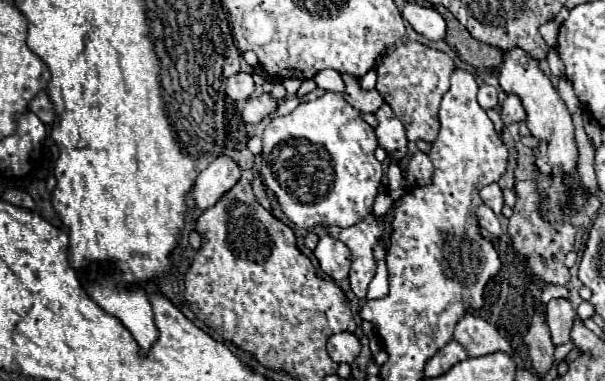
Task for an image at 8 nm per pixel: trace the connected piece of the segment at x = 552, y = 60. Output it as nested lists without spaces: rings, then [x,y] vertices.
[[[551,49],[549,51],[549,55],[547,55],[547,61],[549,61],[549,69],[551,69],[551,75],[553,77],[563,77],[563,73],[565,73],[565,67],[563,67],[563,61],[559,59],[559,55],[557,55],[557,51],[555,49]]]

